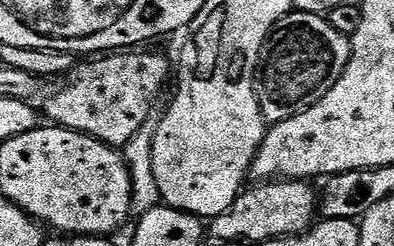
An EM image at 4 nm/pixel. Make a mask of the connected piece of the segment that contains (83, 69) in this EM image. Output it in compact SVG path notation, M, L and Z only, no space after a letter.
M110 52L107 53L105 56L98 56L95 57L93 60L86 60L83 62L86 62L83 64L78 64L74 67L73 70L71 70L68 74L68 77L65 79L67 80L66 83L63 84L63 86L59 85L57 89L54 90L52 94L50 94L49 97L46 98L44 102L44 108L46 108L46 114L51 123L56 126L63 126L65 130L75 130L76 132L80 132L81 134L90 134L94 138L99 138L101 142L104 144L108 144L109 146L113 146L115 148L123 148L128 144L130 140L138 132L140 132L140 126L144 124L145 118L149 116L150 113L154 112L156 110L156 107L158 106L158 97L162 94L162 89L166 86L166 81L171 81L172 78L172 62L170 59L170 62L168 59L165 58L162 54L138 54L142 52Z

